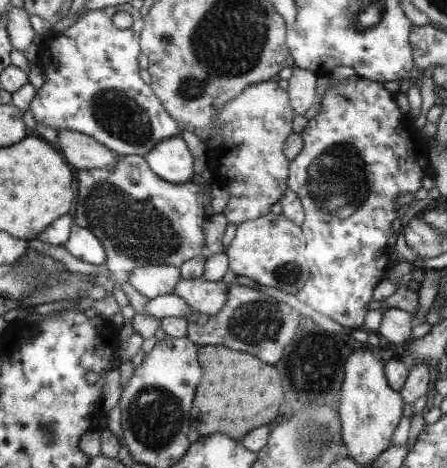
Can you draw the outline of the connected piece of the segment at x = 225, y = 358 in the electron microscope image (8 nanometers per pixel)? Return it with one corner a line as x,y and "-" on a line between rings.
198,345
197,358
203,364
203,384
195,392
195,408
191,408
191,428
199,434
221,432
241,440
249,430
269,424
283,400
281,374
249,356
221,345

